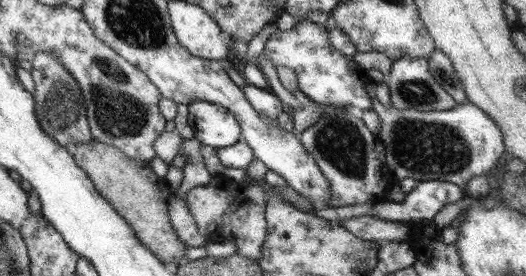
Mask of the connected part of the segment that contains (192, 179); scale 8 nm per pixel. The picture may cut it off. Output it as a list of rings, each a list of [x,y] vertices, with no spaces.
[[[183,138],[176,155],[186,155],[187,163],[182,167],[183,182],[175,190],[175,196],[183,198],[186,193],[197,186],[207,186],[213,176],[208,173],[201,153],[201,142],[197,138]]]

